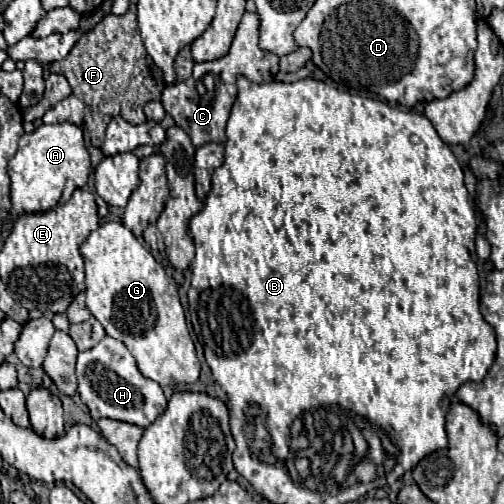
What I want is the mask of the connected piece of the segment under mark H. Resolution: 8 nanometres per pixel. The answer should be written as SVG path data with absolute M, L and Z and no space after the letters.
M104 336L94 348L78 354L76 376L80 382L80 400L88 406L88 412L94 420L112 418L118 422L148 428L168 404L160 384L150 378L144 378L128 348L112 336Z

